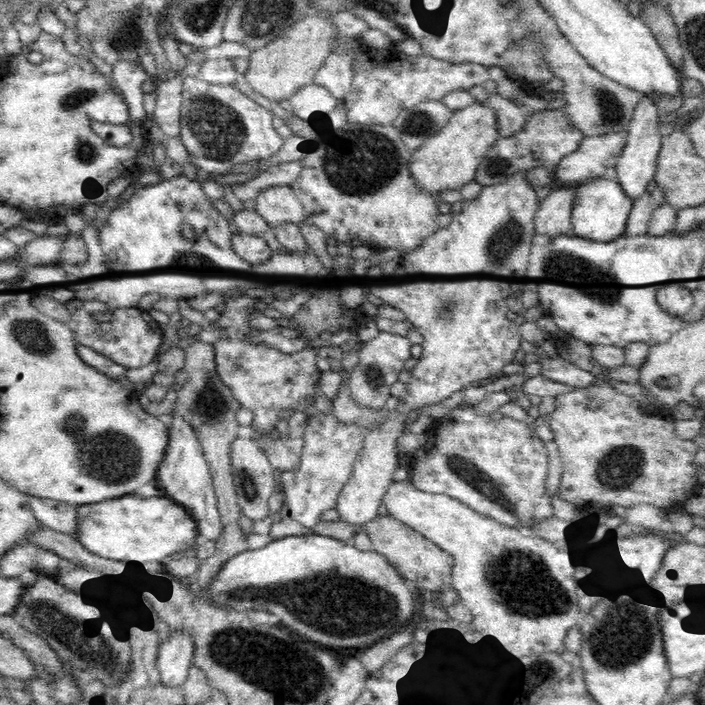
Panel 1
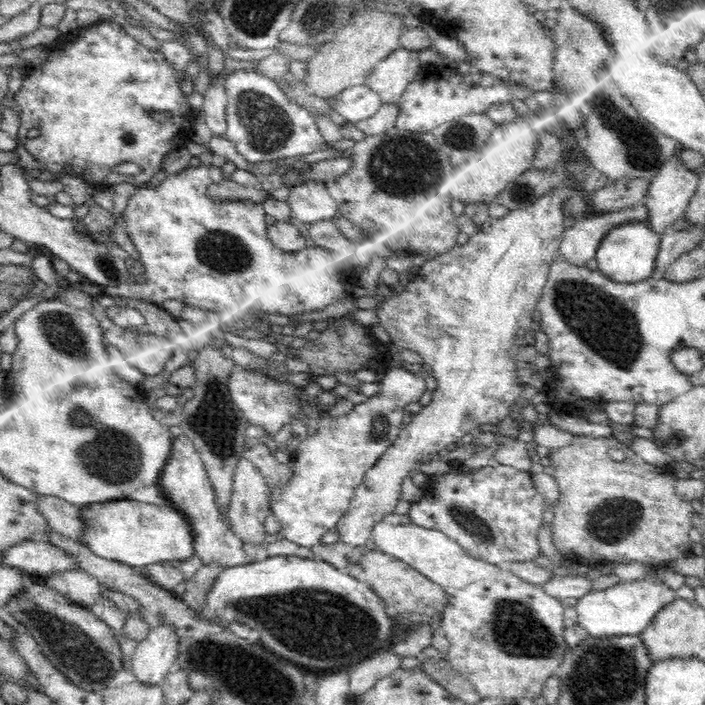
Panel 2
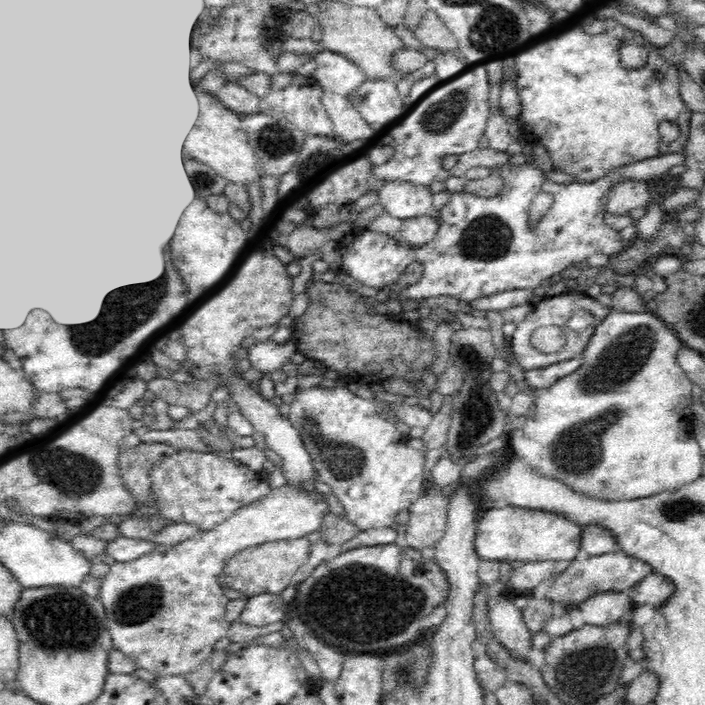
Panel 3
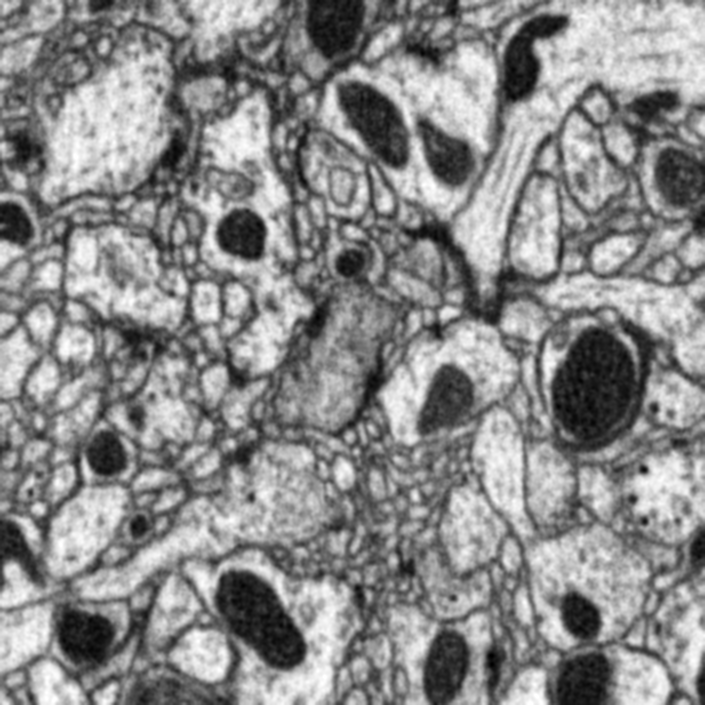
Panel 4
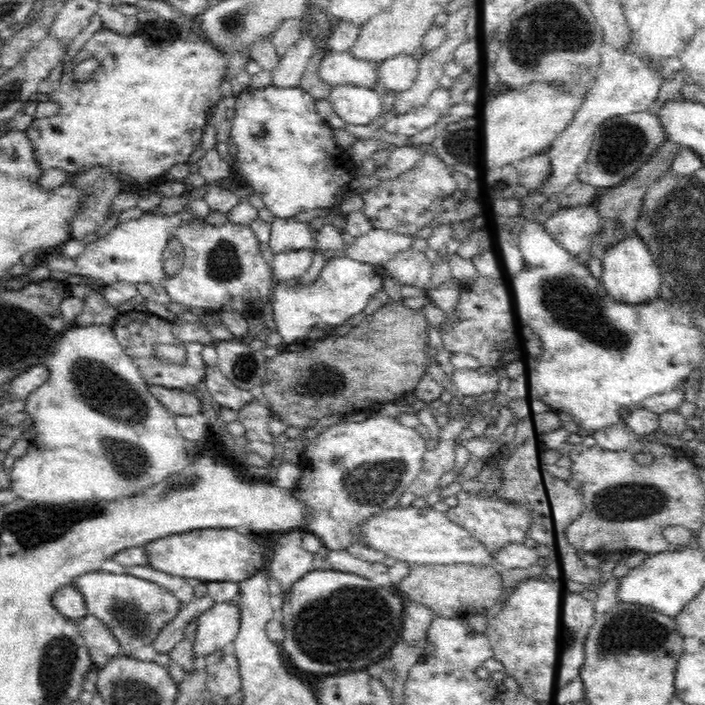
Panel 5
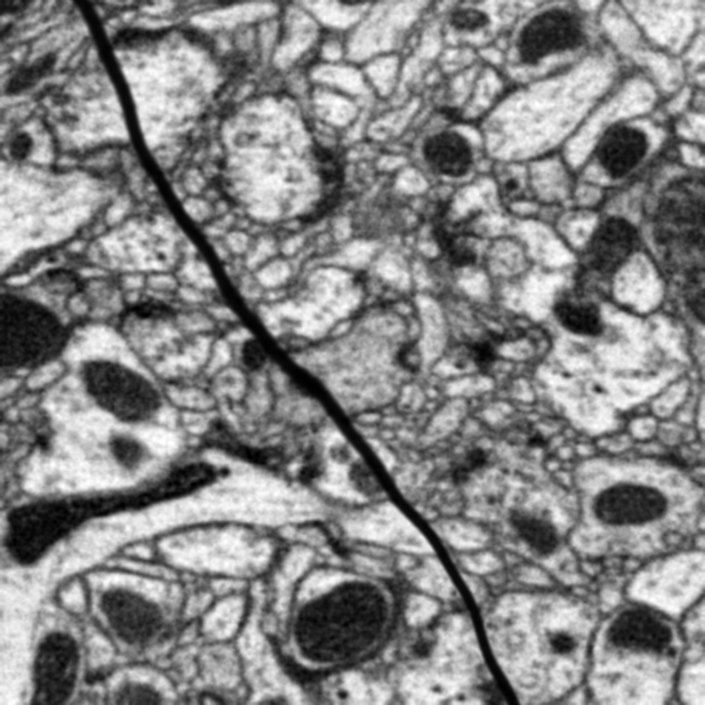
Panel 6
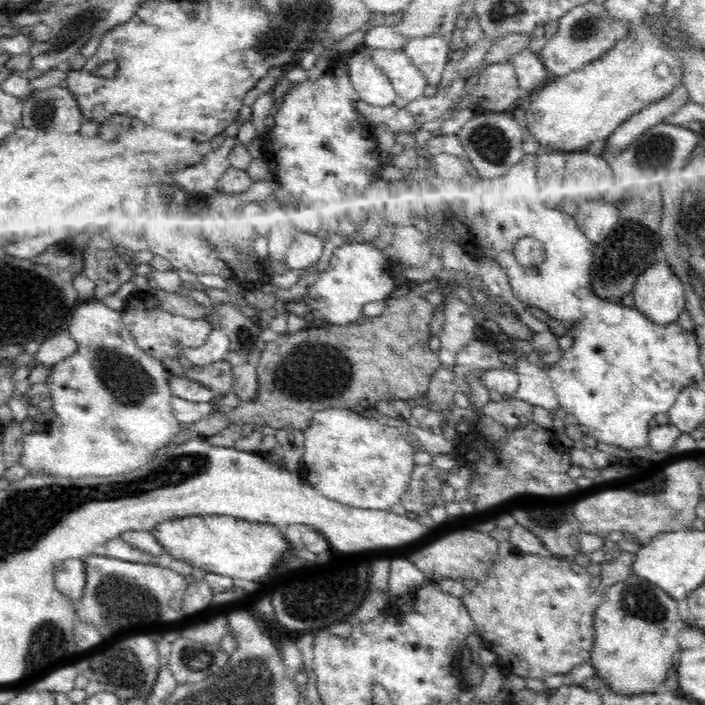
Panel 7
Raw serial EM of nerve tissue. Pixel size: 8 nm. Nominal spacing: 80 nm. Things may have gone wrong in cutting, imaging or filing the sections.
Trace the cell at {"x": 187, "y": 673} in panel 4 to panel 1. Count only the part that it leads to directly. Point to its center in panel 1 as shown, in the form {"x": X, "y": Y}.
{"x": 599, "y": 209}

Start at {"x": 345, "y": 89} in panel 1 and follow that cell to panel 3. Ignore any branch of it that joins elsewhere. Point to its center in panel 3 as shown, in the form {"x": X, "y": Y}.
{"x": 335, "y": 74}

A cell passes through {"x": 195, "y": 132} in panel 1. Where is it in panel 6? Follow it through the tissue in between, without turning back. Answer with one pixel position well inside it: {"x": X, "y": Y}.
{"x": 271, "y": 165}

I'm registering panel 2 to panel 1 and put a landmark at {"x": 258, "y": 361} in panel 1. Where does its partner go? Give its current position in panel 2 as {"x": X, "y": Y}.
{"x": 267, "y": 386}

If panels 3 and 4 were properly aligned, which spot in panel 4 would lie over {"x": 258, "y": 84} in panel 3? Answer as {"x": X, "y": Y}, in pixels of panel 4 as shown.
{"x": 50, "y": 465}

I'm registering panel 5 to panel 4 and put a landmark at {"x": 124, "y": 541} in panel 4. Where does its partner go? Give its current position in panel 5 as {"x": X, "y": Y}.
{"x": 518, "y": 174}

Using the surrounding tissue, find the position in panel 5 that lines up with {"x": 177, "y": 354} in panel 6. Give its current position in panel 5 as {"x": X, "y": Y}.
{"x": 169, "y": 362}

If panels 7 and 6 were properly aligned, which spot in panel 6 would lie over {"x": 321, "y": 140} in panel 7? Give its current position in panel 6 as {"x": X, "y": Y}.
{"x": 279, "y": 162}

